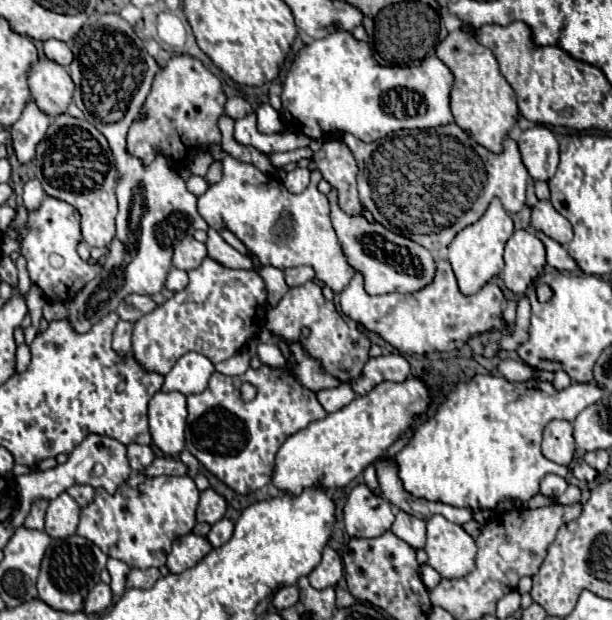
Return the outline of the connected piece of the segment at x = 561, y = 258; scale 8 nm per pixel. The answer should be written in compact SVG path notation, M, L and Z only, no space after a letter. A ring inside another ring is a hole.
M532 228L532 232L536 234L536 238L546 246L546 258L548 258L548 264L552 266L552 268L556 268L556 270L568 270L568 272L574 272L574 270L578 270L580 266L576 264L576 260L568 254L568 250L562 246L562 244L558 244L556 240L552 240L552 238L548 238L544 232L540 232L540 230L534 230Z

